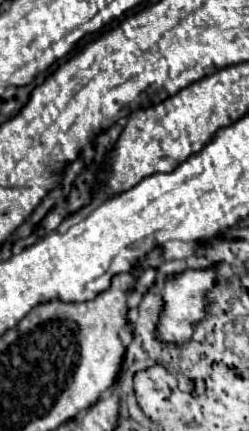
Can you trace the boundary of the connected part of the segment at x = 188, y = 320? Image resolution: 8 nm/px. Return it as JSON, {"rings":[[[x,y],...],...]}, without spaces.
{"rings":[[[209,266],[209,268],[189,268],[185,272],[173,274],[165,280],[163,286],[163,308],[159,314],[159,324],[155,328],[155,336],[159,342],[165,344],[185,344],[191,340],[195,324],[201,322],[207,316],[207,306],[209,306],[209,290],[215,286],[217,282],[217,268]]]}

